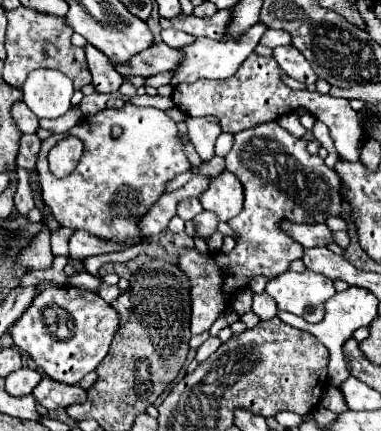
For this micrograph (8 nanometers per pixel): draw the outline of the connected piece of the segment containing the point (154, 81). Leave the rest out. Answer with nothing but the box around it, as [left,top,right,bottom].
[145,71,173,88]

